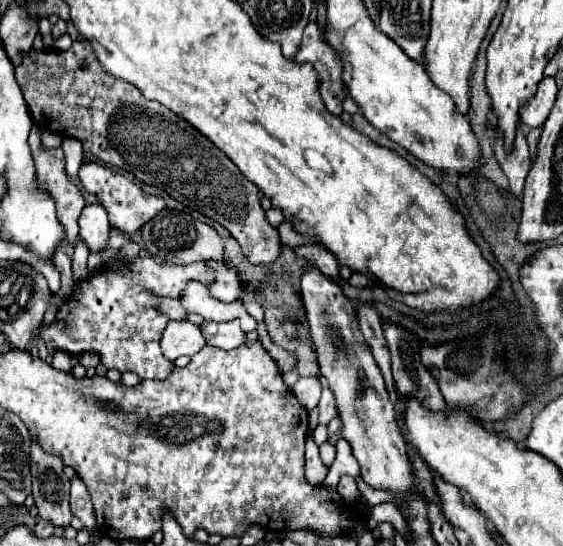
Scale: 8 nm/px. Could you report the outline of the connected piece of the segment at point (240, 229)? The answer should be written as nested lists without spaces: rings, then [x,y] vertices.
[[[86,39],[74,41],[68,51],[30,49],[20,65],[18,85],[34,123],[42,131],[82,141],[86,153],[126,169],[138,181],[158,187],[176,201],[218,221],[234,235],[250,263],[272,263],[278,257],[280,237],[266,221],[258,187],[188,121],[164,105],[148,101],[132,83],[104,73]]]

